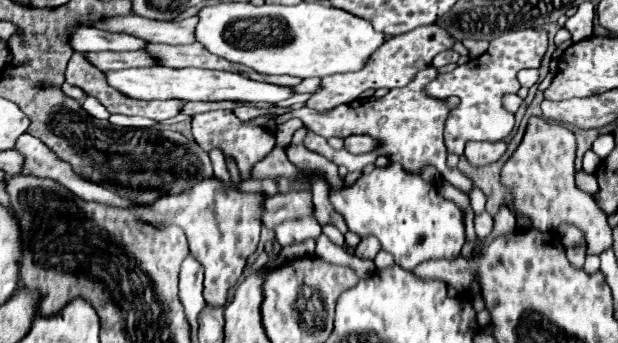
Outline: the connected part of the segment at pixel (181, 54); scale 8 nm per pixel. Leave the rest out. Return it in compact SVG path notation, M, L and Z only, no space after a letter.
M150 44L146 48L148 52L156 54L156 60L160 60L162 66L170 68L186 68L186 66L196 66L196 68L212 68L212 70L234 70L240 72L242 76L248 76L252 80L260 82L272 82L280 86L298 86L302 80L294 76L268 76L254 72L252 68L232 64L212 52L208 52L202 44L188 44L188 46L168 46L168 44Z

